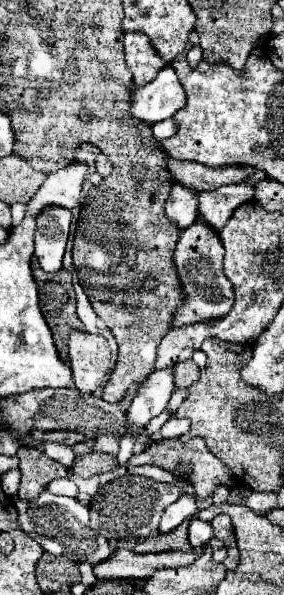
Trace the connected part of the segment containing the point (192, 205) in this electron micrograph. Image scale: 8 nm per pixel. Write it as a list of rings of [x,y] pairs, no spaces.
[[[180,184],[172,186],[172,192],[166,200],[166,218],[178,228],[192,226],[198,218],[198,208],[196,208],[196,190],[188,190]]]

